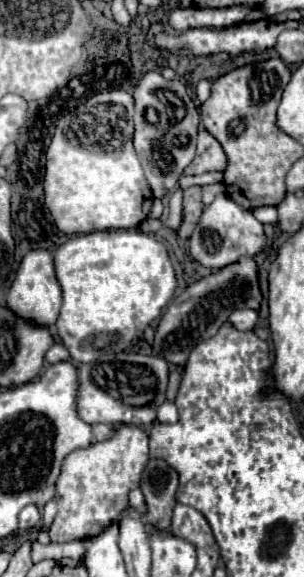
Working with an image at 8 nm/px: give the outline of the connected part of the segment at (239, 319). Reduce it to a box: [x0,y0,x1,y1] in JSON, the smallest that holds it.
[229,309,257,331]

